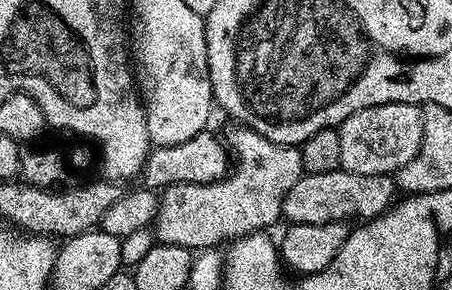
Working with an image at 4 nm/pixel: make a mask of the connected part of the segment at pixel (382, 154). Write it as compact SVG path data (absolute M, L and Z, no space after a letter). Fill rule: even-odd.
M414 103L374 105L354 113L338 130L342 141L341 168L355 175L392 175L418 153L422 145L421 108Z

